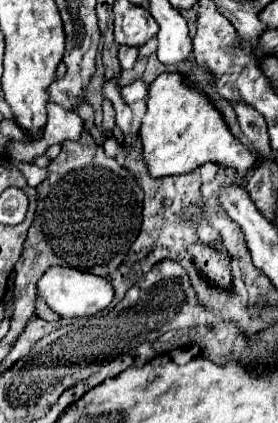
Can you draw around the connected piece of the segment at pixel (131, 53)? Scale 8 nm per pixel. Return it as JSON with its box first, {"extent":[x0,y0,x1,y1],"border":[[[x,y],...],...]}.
{"extent":[119,46,139,70],"border":[[[121,46],[119,48],[119,62],[123,66],[123,70],[131,70],[135,60],[137,60],[137,54],[139,50],[135,46]]]}

